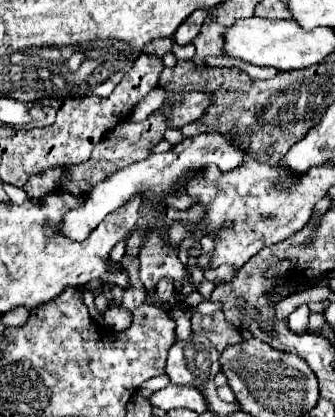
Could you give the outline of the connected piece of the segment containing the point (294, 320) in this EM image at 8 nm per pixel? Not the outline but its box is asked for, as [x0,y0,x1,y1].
[289,304,309,334]

